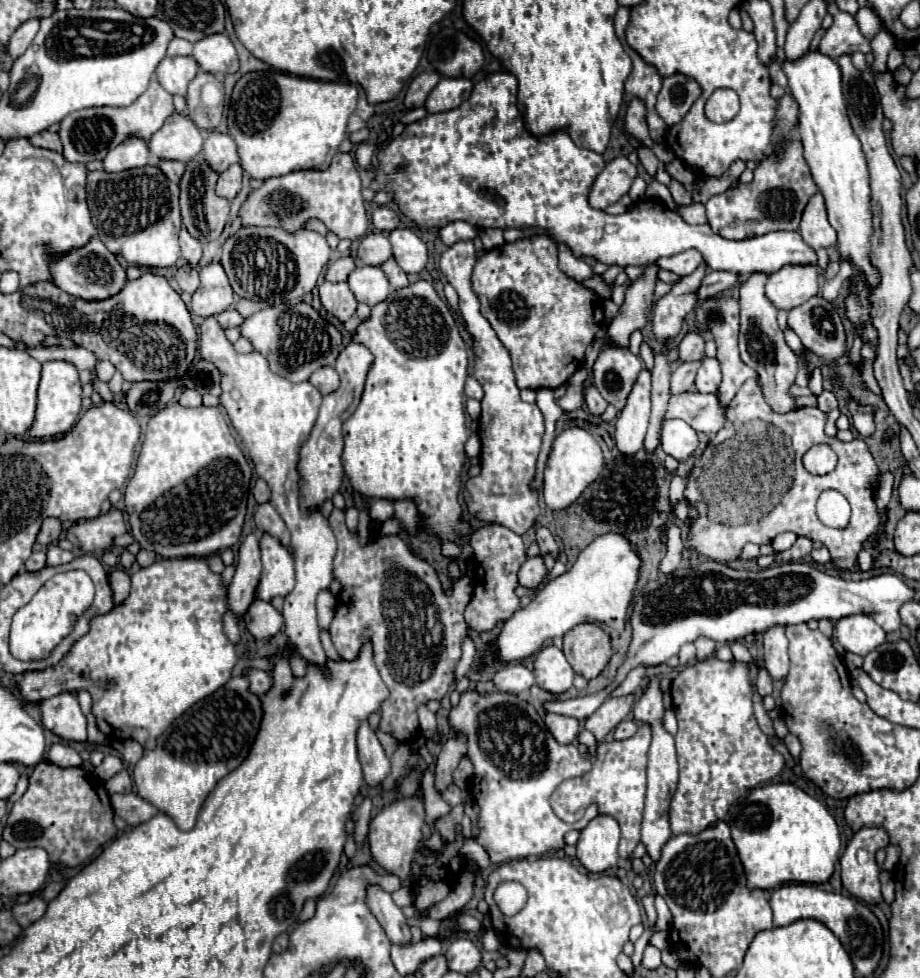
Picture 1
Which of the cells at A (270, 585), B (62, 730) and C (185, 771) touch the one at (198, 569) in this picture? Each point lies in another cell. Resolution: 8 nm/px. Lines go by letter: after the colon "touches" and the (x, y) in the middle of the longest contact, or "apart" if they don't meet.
A: apart
B: touches (55, 695)
C: touches (184, 712)

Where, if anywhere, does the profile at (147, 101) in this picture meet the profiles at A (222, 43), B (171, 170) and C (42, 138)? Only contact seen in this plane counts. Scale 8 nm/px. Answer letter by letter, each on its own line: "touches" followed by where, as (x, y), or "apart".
A: apart
B: apart
C: touches (61, 142)

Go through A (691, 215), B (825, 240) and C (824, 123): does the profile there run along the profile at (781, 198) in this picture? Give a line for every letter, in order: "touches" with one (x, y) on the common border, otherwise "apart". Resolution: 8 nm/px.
A: touches (705, 213)
B: touches (803, 211)
C: touches (807, 164)

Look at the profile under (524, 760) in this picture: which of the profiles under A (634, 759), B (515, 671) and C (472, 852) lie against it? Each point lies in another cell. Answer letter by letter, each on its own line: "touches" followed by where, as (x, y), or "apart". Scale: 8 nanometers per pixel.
A: touches (554, 790)
B: touches (510, 692)
C: touches (485, 850)

